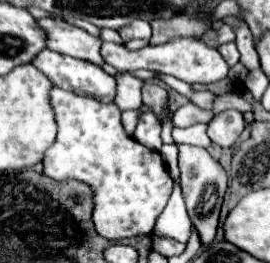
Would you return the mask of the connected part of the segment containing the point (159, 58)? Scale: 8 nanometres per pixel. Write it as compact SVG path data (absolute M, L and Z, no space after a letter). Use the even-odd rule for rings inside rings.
M174 37L162 45L148 45L136 51L126 49L122 43L102 43L102 57L106 63L114 65L118 71L136 71L136 69L152 69L158 73L174 75L186 83L214 83L228 75L228 65L218 53L218 49L208 47L202 39L196 37Z

